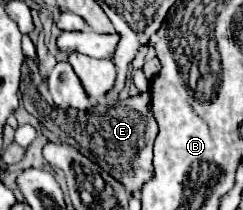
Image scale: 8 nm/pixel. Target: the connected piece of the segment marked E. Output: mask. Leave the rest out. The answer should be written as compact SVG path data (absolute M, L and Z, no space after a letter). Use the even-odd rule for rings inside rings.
M24 63L20 93L28 113L46 125L56 139L76 147L84 157L98 163L106 173L122 183L128 193L140 193L142 185L152 179L152 147L158 135L158 123L152 117L148 91L128 99L118 99L114 103L96 103L86 115L78 109L56 107L38 71L38 63Z

